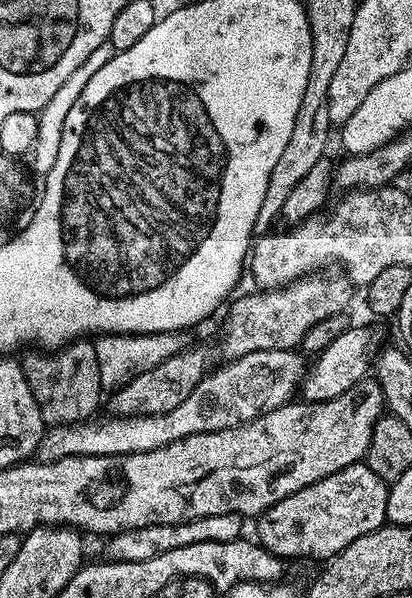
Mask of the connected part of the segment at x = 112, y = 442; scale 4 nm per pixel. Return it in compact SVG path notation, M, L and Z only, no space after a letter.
M292 349L251 351L251 355L243 355L239 359L222 364L222 369L214 368L206 373L205 378L195 387L195 391L191 391L191 395L187 395L187 399L179 403L179 406L171 412L159 416L118 417L115 415L101 421L90 419L81 421L79 424L50 428L37 444L36 460L44 462L58 461L68 457L118 457L120 454L143 454L145 451L158 450L167 443L187 438L188 435L214 433L249 424L254 419L277 410L283 405L288 405L294 400L307 372L306 362L301 362L301 359L303 359L302 354Z

